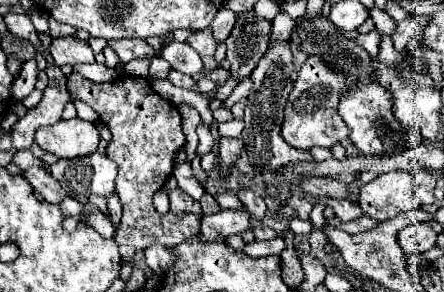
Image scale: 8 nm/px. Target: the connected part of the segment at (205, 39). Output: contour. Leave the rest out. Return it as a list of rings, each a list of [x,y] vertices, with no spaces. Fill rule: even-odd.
[[[209,27],[203,29],[203,31],[195,31],[195,33],[187,39],[187,43],[201,55],[201,59],[203,59],[203,63],[205,63],[205,69],[215,69],[215,67],[219,67],[217,61],[213,59],[215,49],[217,49],[217,43],[213,41],[213,33],[211,33]]]

